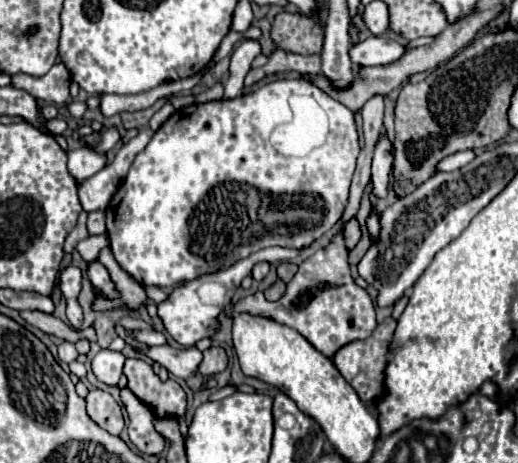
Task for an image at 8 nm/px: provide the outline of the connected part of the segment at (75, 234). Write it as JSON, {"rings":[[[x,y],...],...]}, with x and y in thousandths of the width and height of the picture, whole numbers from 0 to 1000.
{"rings":[[[158,456],[151,469],[151,486],[131,503],[131,512],[124,521],[124,546],[135,546],[143,538],[143,529],[162,512],[170,512],[170,499],[166,499],[166,460]]]}

